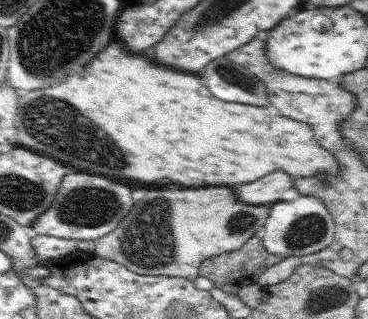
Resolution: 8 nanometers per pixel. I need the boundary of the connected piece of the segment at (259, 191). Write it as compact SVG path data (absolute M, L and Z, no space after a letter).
M275 170L251 184L237 184L235 192L243 196L243 202L253 205L269 205L285 200L285 192L293 188L293 180L287 172Z

